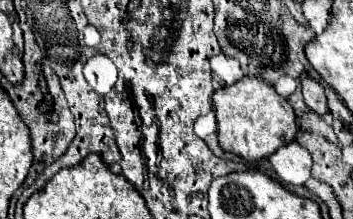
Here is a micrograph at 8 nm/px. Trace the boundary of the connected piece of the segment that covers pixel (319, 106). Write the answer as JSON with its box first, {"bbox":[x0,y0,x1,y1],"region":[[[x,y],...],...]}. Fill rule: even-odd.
{"bbox":[300,76,328,116],"region":[[[302,76],[300,80],[302,86],[302,94],[304,94],[304,102],[310,110],[314,110],[318,116],[324,116],[328,112],[326,106],[326,96],[324,96],[324,88],[310,76]]]}

